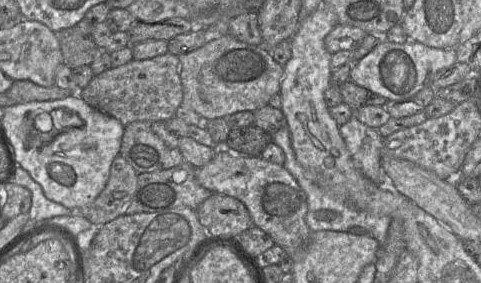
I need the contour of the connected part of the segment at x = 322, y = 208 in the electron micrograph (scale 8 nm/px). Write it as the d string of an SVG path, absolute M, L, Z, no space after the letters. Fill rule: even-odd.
M287 126L282 127L271 136L272 141L278 145L285 154L284 167L293 175L306 194L308 204L306 223L311 232L321 230L349 232L350 228L361 228L366 231L366 234L375 238L380 246L385 243L388 228L391 222L390 217L385 215L370 214L362 211L349 202L346 202L344 199L338 198L331 191L318 186L311 179L309 179L304 169L296 159L291 144L291 135Z

